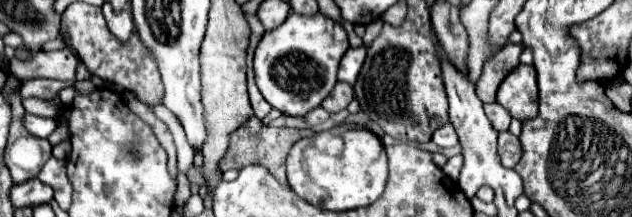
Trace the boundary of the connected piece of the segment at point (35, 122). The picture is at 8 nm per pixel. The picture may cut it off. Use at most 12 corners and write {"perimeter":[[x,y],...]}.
{"perimeter":[[25,115],[31,135],[47,139],[57,127],[55,119]]}

